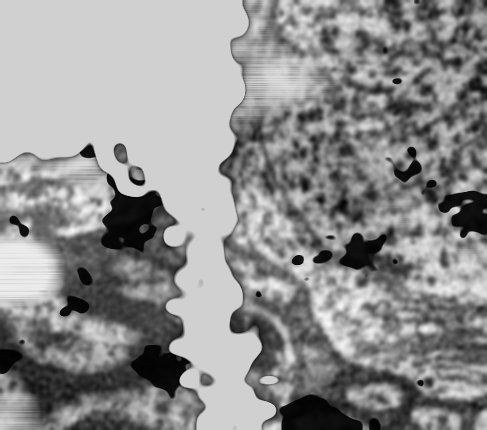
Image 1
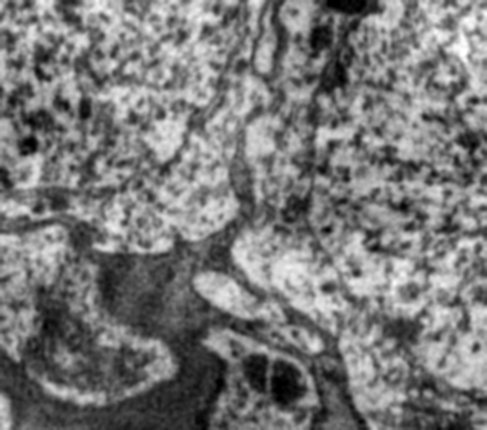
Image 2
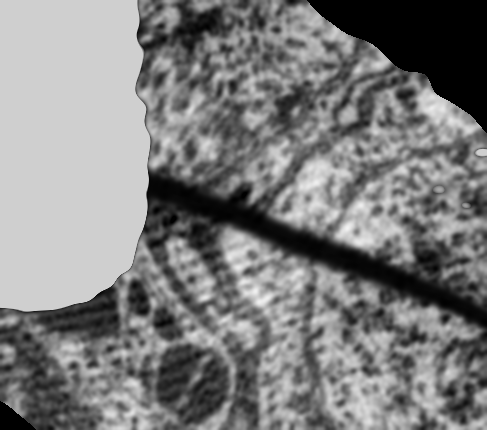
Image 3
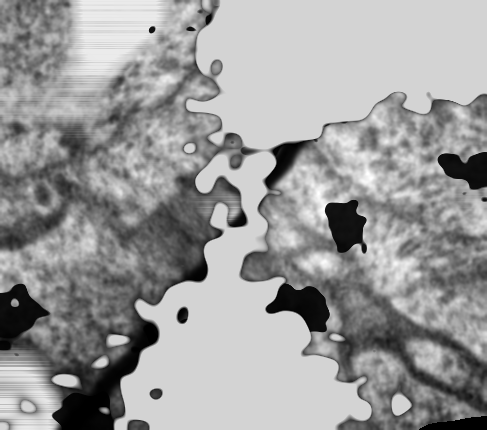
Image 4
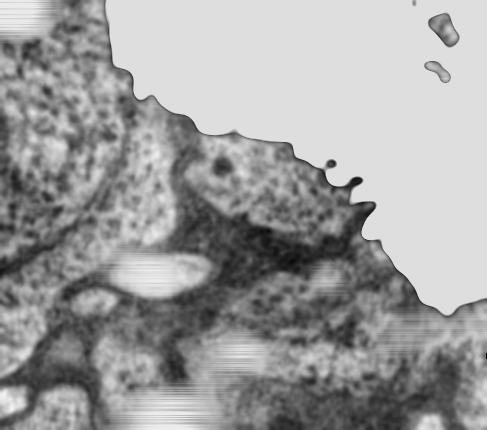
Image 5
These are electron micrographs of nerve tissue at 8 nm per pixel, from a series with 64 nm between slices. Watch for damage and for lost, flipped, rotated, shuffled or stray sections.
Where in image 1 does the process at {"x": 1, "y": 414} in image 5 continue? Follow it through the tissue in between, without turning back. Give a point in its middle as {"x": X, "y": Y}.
{"x": 383, "y": 396}

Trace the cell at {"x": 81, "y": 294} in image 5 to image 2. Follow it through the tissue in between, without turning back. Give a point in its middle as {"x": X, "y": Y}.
{"x": 306, "y": 341}

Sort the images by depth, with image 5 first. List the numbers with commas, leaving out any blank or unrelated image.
5, 4, 2, 1, 3

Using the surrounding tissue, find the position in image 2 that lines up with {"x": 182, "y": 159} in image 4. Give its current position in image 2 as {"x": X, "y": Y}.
{"x": 183, "y": 228}

